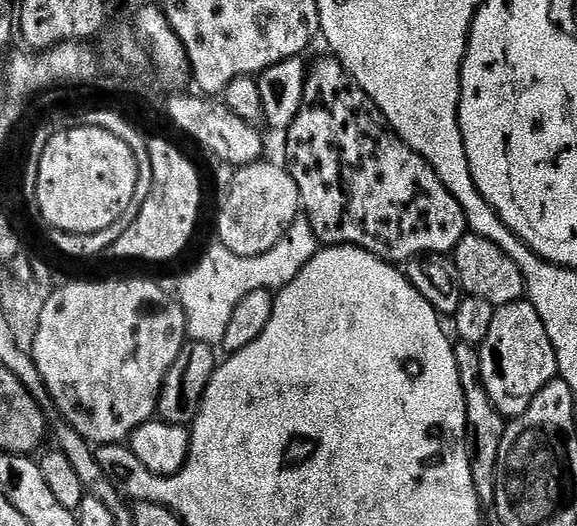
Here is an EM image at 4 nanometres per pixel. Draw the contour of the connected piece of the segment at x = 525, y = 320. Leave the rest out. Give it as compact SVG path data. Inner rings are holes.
M527 299L496 306L495 319L491 319L487 339L479 352L481 378L487 387L487 395L506 419L523 415L523 411L531 407L531 399L558 376L555 347L551 347L551 339L547 339L547 327L543 327L539 311L535 311Z

